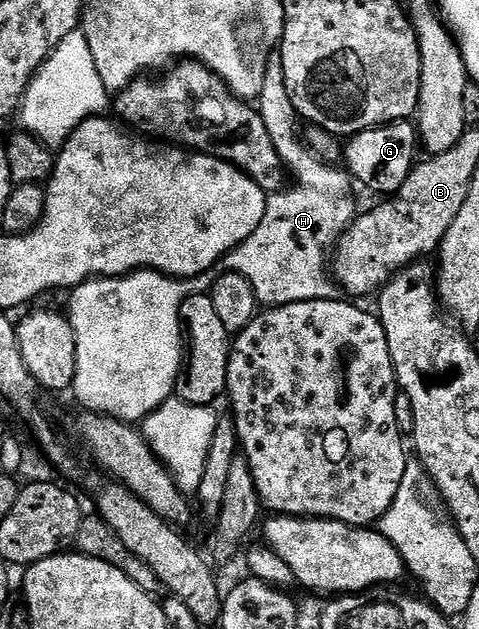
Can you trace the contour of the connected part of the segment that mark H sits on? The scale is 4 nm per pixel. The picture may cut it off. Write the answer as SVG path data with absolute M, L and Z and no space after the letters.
M274 51L268 58L268 66L264 72L264 86L261 88L260 98L257 99L256 109L264 120L264 128L268 128L272 136L278 155L288 167L289 177L290 174L294 177L295 186L287 185L267 197L264 220L260 220L260 228L256 228L256 232L252 232L252 236L248 236L244 244L240 244L231 254L226 255L225 269L231 274L239 274L244 280L248 280L248 284L252 284L252 292L256 292L259 303L266 308L296 304L304 300L338 298L340 290L332 277L332 251L338 245L338 239L341 238L342 233L350 227L356 217L356 209L354 210L356 186L345 169L322 161L306 145L300 130L298 134L300 119L291 97L288 96L287 85L284 84L281 51Z

